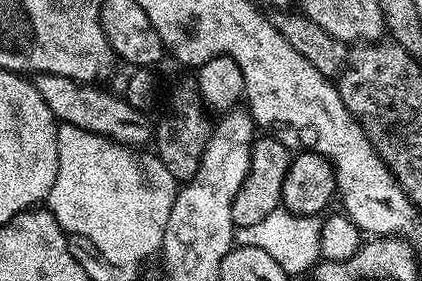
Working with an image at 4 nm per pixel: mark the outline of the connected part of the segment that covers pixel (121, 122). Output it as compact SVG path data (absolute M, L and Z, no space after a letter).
M37 74L34 79L35 87L51 113L61 124L82 127L83 130L101 134L111 141L116 141L127 148L136 149L138 145L148 142L152 137L152 125L146 115L130 106L125 98L106 93L92 83L68 79L65 76Z

